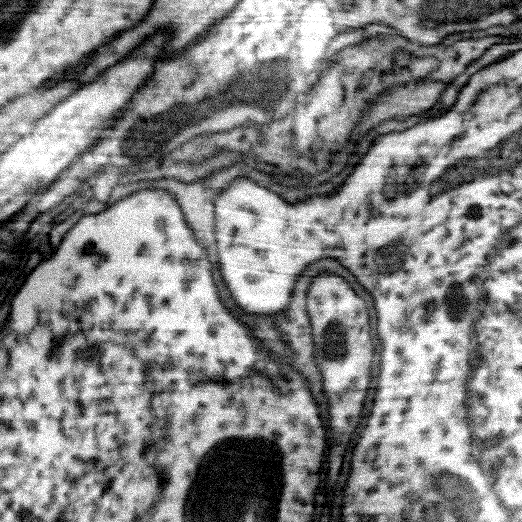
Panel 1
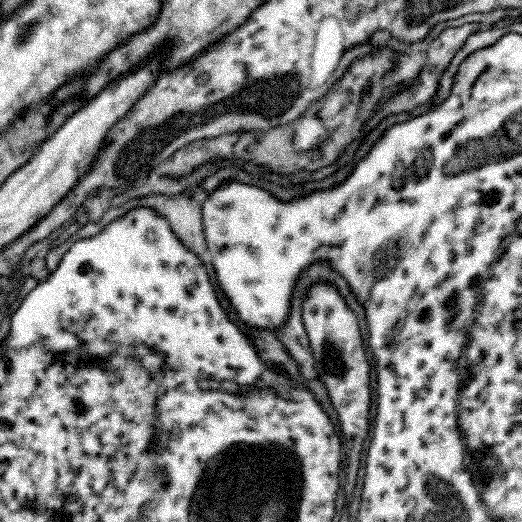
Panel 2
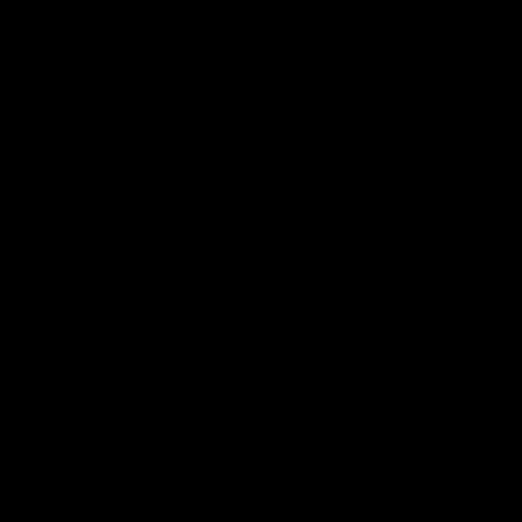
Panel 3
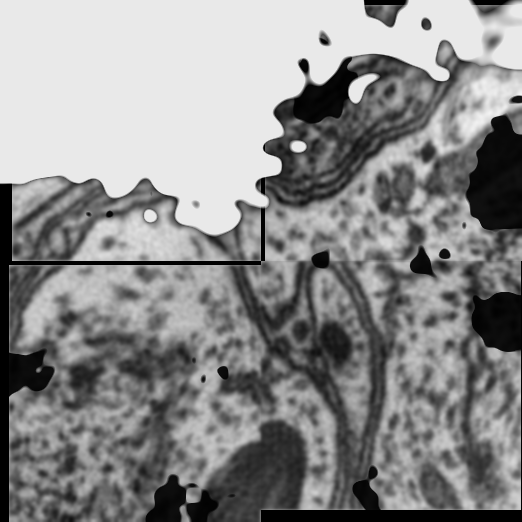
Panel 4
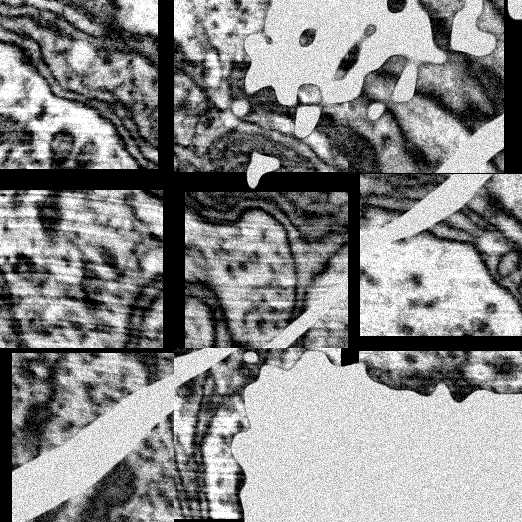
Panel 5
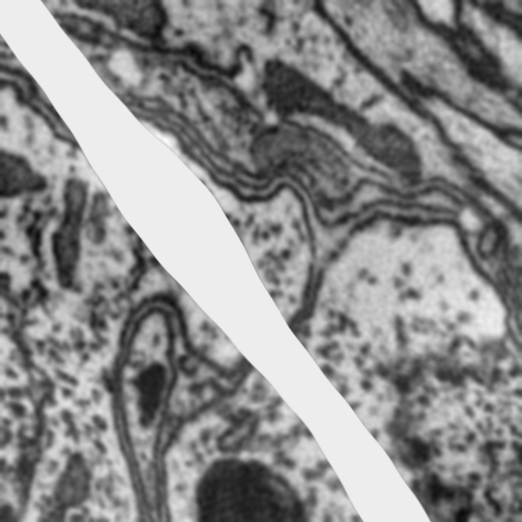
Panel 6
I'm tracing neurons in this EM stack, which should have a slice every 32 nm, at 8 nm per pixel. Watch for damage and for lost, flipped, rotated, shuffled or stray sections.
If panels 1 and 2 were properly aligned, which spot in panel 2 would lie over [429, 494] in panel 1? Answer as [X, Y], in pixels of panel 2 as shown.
[426, 502]

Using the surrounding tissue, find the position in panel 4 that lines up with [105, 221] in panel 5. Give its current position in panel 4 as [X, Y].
[369, 235]

